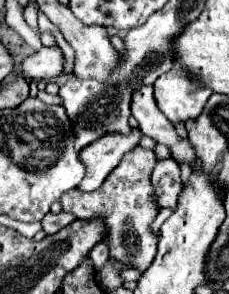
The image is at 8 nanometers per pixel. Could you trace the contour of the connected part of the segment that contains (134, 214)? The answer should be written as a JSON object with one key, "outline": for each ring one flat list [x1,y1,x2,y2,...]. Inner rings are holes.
{"outline":[[136,146,120,164,108,174,108,180,94,190,94,192,80,192,80,190,68,190,62,196,62,208,64,212,76,214,80,220,82,218,102,218,108,226,108,236,106,242,110,246,110,256,132,264,132,268,144,272,150,262,156,256,156,244,158,238,150,232,150,224,154,222,158,214,158,206,154,204,152,198,152,184,150,184,150,172,156,164,156,156,152,150,144,150]]}

